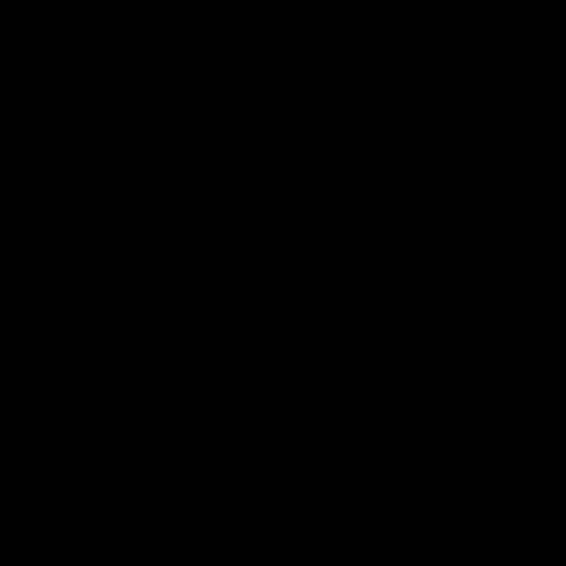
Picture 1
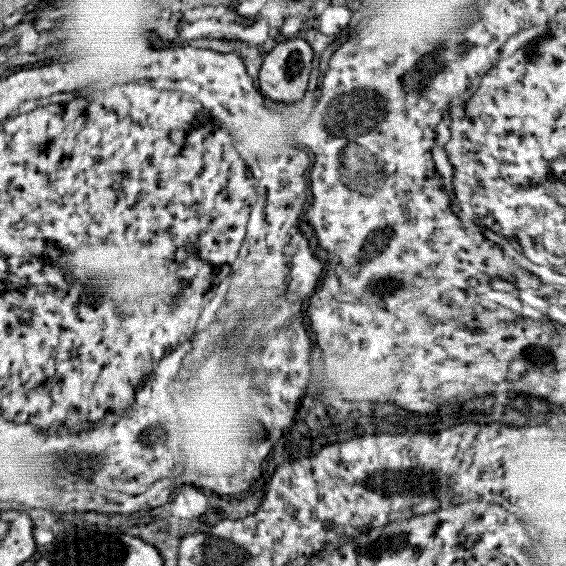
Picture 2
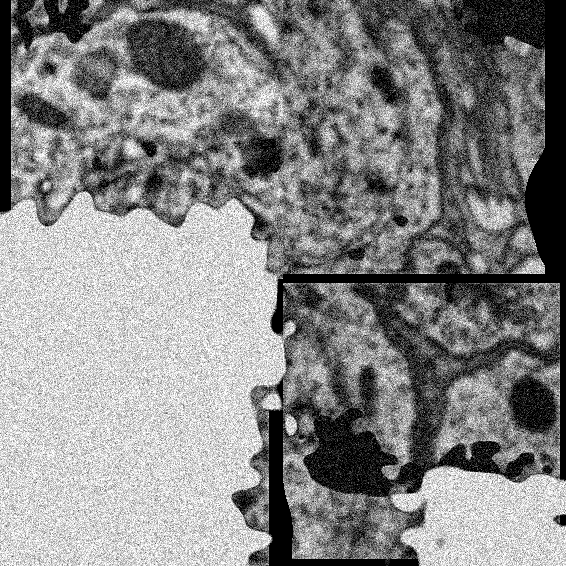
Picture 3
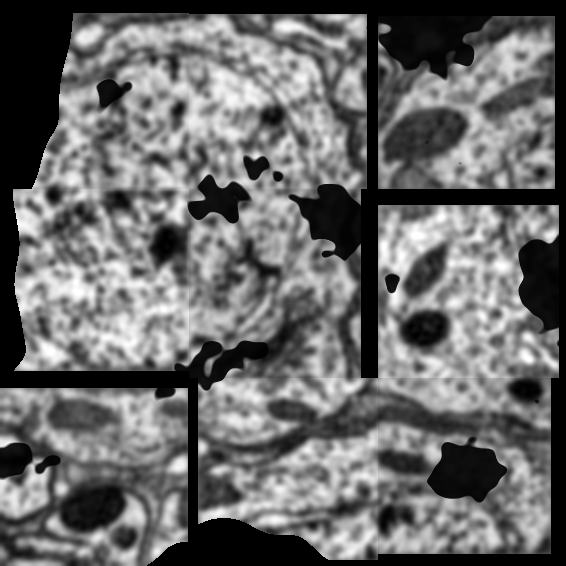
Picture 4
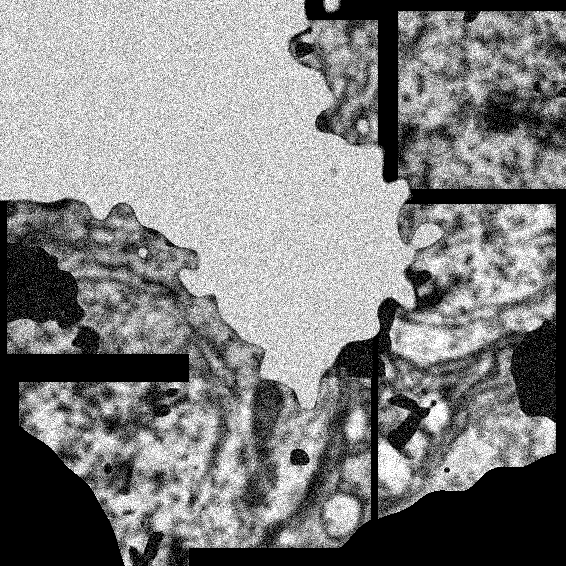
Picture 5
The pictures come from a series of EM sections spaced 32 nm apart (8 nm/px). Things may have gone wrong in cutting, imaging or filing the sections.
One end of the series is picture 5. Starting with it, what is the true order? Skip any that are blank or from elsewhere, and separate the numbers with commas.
5, 2, 4, 3

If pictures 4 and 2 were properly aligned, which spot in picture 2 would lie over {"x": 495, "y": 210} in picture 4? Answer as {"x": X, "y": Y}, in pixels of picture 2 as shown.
{"x": 440, "y": 189}

